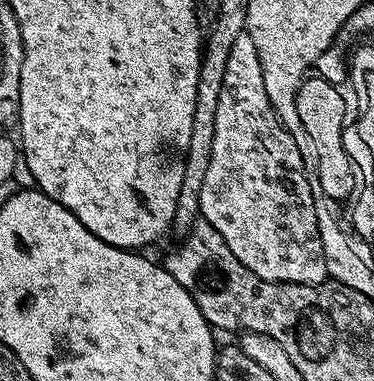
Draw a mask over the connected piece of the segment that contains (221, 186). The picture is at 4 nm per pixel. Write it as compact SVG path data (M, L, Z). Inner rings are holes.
M246 30L237 34L237 39L233 41L233 50L229 50L229 62L225 66L225 82L221 82L221 98L217 102L217 122L213 126L213 158L209 162L209 170L206 171L205 182L202 183L200 190L199 215L202 219L208 220L213 230L221 234L221 238L225 238L225 246L233 250L237 262L253 270L257 278L282 284L322 284L328 279L327 263L321 246L321 234L317 222L317 205L313 202L307 168L301 158L301 148L297 146L293 134L289 134L289 130L280 122L279 115L275 113L275 108L271 105L269 94L265 94L265 74L261 74L261 58L257 58L253 38L249 38Z

